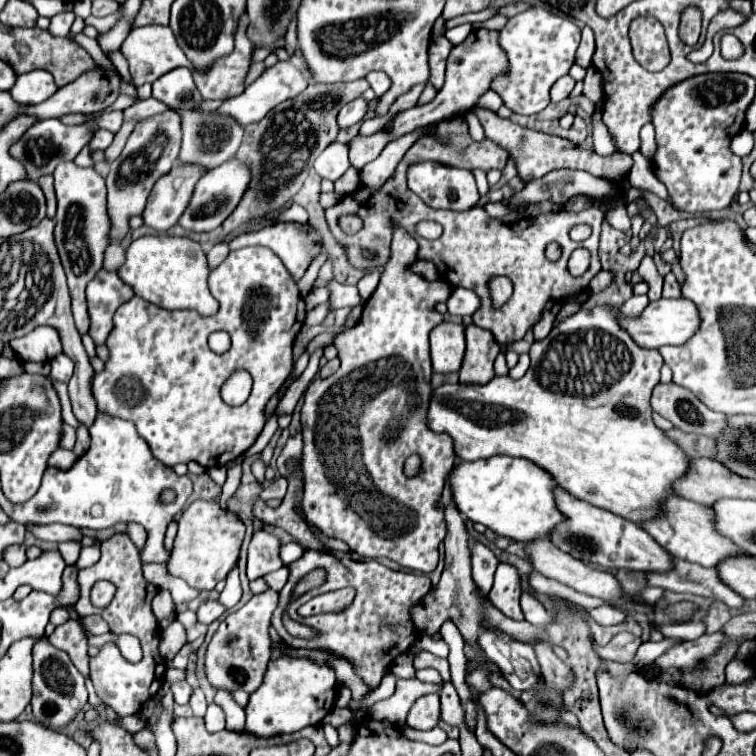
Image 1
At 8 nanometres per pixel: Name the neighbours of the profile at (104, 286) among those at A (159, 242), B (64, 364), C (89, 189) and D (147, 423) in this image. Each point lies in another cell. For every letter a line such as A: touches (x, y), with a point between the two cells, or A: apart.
A: touches (125, 282)
B: apart
C: touches (87, 300)
D: touches (113, 316)

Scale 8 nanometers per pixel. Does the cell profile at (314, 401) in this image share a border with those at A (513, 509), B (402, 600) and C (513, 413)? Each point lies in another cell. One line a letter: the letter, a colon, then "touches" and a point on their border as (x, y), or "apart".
A: touches (450, 472)
B: touches (418, 572)
C: touches (436, 431)

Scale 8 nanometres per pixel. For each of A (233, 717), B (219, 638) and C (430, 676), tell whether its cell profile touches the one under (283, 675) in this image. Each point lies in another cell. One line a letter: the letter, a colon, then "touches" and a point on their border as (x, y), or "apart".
A: touches (244, 719)
B: touches (263, 676)
C: apart

